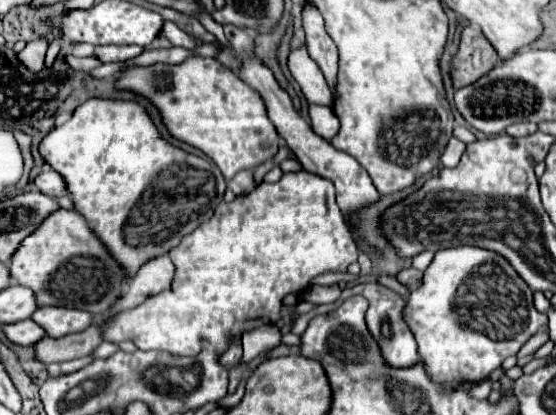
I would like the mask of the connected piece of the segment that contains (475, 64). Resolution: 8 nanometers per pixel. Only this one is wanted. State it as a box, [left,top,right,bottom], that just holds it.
[451,27,497,89]

